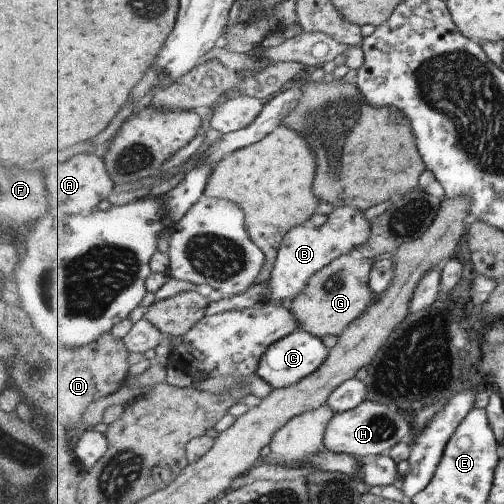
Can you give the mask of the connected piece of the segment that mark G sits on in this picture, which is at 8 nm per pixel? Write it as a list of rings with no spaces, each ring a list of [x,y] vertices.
[[[350,253],[319,270],[307,286],[306,293],[287,304],[289,310],[295,312],[293,316],[301,329],[321,339],[340,336],[359,318],[363,318],[363,314],[371,310],[377,298],[376,293],[371,290],[371,269],[375,262],[375,259]]]

